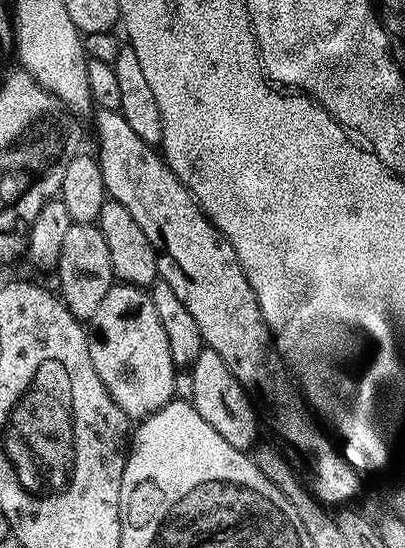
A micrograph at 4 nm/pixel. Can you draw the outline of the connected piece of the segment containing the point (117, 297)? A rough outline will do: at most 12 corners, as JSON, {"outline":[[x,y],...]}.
{"outline":[[114,283],[87,324],[91,362],[125,415],[174,399],[152,295]]}

